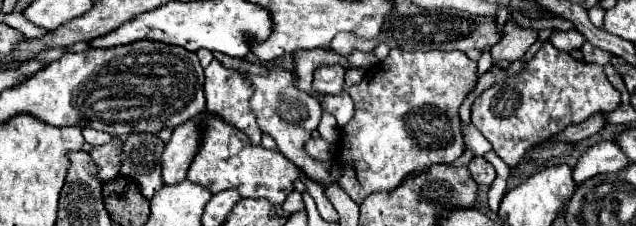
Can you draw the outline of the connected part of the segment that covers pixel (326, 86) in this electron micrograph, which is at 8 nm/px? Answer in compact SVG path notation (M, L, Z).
M332 65L332 69L336 71L336 77L334 77L332 81L324 81L324 79L318 75L318 71L316 71L314 81L312 81L314 91L324 93L324 95L338 95L338 93L344 91L344 73L346 73L346 69L344 69L342 65Z

